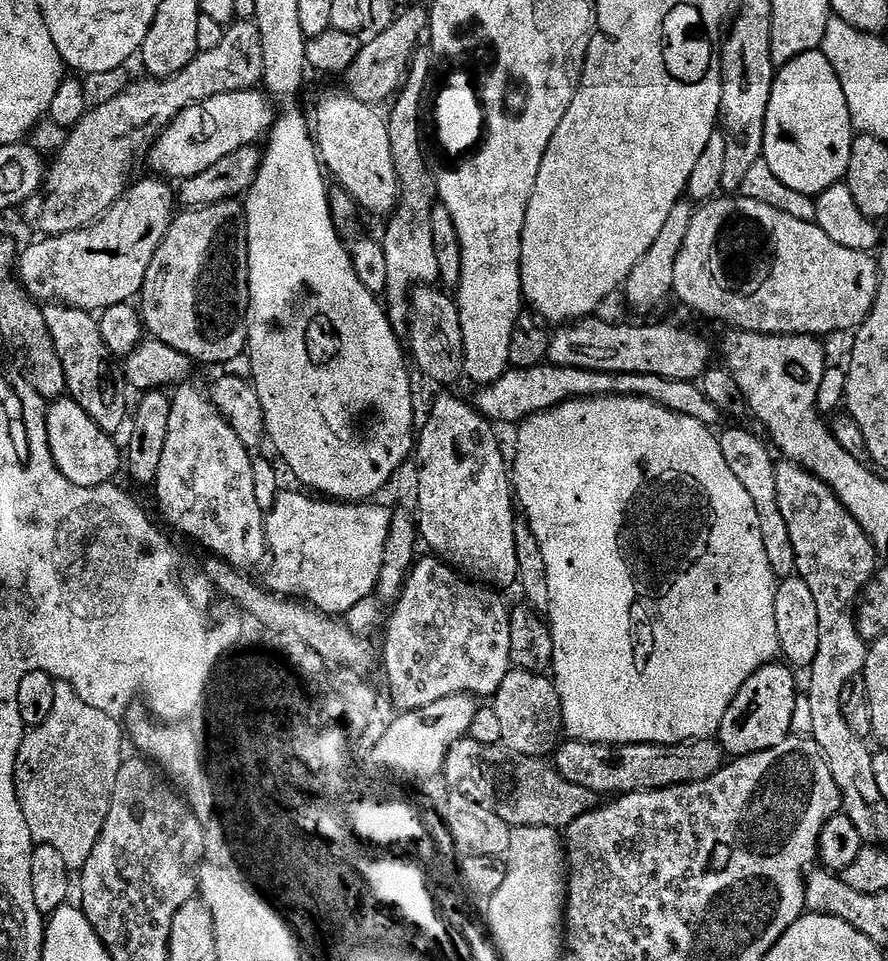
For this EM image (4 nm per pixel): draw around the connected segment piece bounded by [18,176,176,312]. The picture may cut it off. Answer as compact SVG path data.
M149 177L130 184L124 198L119 200L98 223L81 231L72 231L70 234L45 237L28 248L26 246L21 251L18 261L18 274L29 295L42 302L45 302L44 300L64 302L68 304L66 306L87 312L95 312L94 310L104 312L107 308L135 299L134 296L143 291L149 268L176 217L175 189L163 179Z

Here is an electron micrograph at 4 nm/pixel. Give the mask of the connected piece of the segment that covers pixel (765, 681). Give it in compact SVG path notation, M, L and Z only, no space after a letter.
M773 662L763 664L738 690L732 705L726 710L724 721L720 724L718 738L731 757L749 756L762 750L770 750L774 746L782 746L782 742L793 735L792 723L796 720L796 676L787 663Z

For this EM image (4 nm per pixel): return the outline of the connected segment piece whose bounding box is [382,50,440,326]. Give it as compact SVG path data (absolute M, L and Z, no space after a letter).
M428 50L417 51L413 56L408 78L391 105L392 116L387 117L396 169L400 175L400 205L391 213L387 221L388 229L382 235L386 266L390 269L386 311L388 319L396 326L409 323L413 291L421 286L435 285L440 280L438 246L434 244L434 214L438 203L436 175L429 153L424 153L425 133L419 130L419 118L422 115L420 107L424 104L424 91L428 88L428 71L432 68L432 60L433 53Z

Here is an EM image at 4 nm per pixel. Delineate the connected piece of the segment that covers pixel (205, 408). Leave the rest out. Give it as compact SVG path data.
M180 386L175 389L174 395L171 397L173 410L173 430L170 437L168 447L166 447L165 458L162 460L162 466L158 477L158 487L160 486L160 508L164 511L164 516L181 532L184 536L189 536L192 540L197 540L204 552L213 556L218 556L231 567L239 570L249 570L255 564L260 564L270 552L270 524L266 519L266 511L258 504L258 495L255 490L255 459L247 444L244 444L239 433L232 428L230 423L220 410L216 403L212 401L211 395L207 391L200 388L192 388L193 386Z

